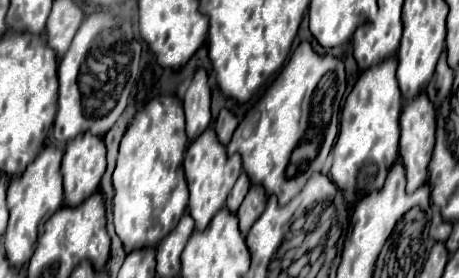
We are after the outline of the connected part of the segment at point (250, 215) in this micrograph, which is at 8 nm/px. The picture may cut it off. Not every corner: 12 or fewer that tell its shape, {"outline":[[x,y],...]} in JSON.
{"outline":[[251,186],[237,218],[243,236],[267,206],[261,186]]}

